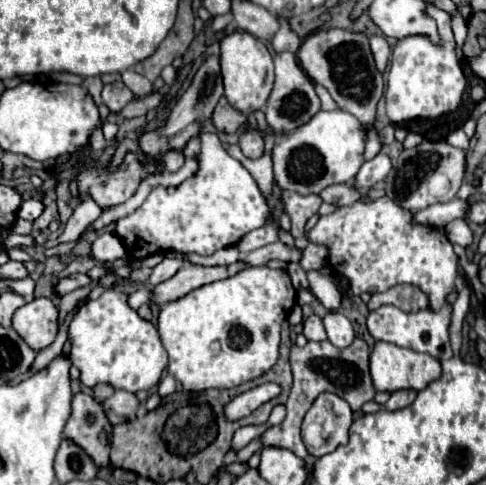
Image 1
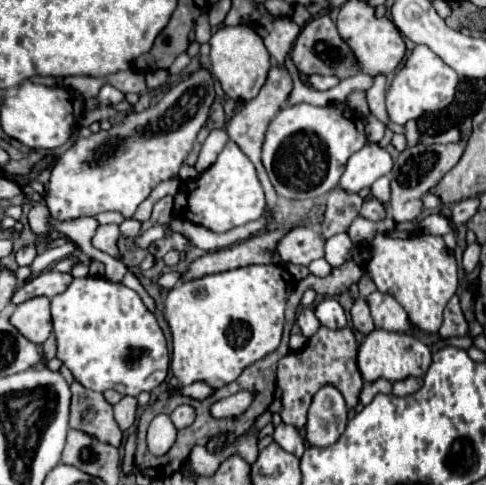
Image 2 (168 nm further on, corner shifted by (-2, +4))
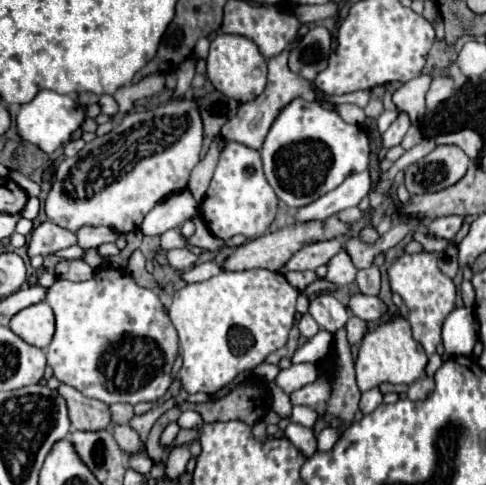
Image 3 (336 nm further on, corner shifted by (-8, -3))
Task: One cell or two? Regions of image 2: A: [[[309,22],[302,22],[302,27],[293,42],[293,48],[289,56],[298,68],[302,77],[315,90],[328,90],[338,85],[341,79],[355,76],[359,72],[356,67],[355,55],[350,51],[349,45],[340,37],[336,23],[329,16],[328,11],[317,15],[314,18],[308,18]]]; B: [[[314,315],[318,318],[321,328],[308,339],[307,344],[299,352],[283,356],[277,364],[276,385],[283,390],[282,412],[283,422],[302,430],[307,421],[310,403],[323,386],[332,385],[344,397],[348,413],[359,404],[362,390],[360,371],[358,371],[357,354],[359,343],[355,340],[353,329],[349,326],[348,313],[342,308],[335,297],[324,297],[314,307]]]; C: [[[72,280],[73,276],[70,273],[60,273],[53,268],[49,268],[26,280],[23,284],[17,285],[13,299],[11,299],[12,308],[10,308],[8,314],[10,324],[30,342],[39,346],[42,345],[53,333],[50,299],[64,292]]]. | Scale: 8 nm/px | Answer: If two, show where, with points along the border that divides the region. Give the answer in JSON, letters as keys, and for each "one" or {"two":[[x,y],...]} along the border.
{"A":{"two":[[305,78],[308,75],[319,73],[322,75],[336,75],[340,79]]},"B":{"two":[[348,325],[332,330],[329,327],[321,326]]},"C":{"two":[[49,299],[46,296],[37,295],[12,306]]}}

